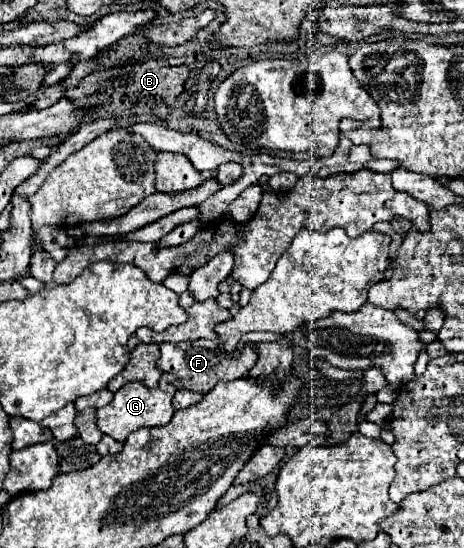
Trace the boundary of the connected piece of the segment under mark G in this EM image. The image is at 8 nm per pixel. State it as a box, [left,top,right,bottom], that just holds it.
[96,373,176,441]

